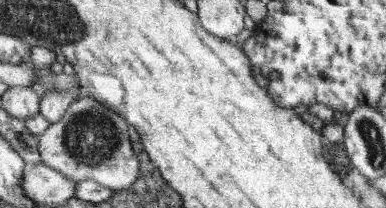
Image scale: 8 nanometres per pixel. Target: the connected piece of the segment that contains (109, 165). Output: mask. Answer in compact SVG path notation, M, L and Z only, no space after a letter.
M81 97L57 123L39 135L39 151L45 165L77 182L92 179L114 191L130 188L140 176L140 159L133 149L129 122L94 98Z

